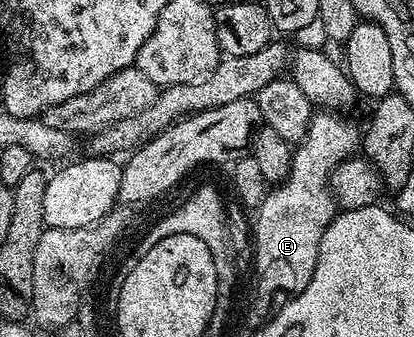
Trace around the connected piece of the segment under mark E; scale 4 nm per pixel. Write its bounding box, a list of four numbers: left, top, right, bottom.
[250,109,363,321]

